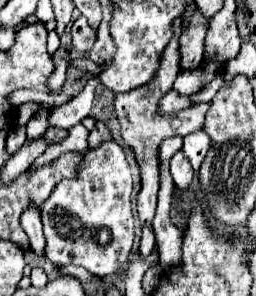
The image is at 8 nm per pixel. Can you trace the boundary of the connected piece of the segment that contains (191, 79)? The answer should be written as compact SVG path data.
M207 64L203 68L195 68L195 70L187 70L187 72L179 72L173 88L181 94L181 96L191 96L195 92L199 92L199 88L207 82L211 82L213 74L221 68L221 64Z

